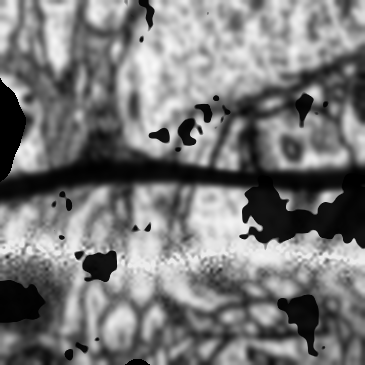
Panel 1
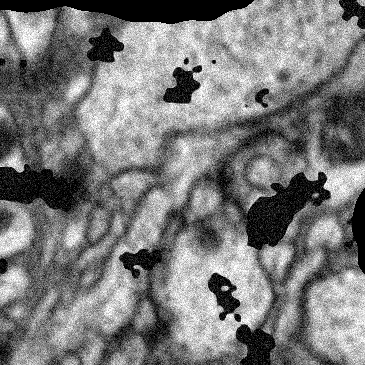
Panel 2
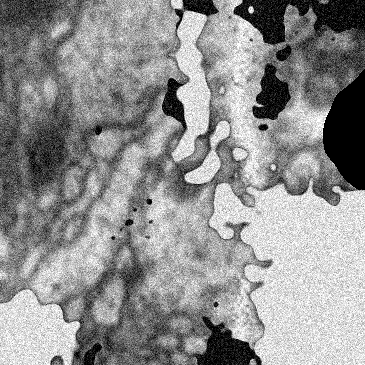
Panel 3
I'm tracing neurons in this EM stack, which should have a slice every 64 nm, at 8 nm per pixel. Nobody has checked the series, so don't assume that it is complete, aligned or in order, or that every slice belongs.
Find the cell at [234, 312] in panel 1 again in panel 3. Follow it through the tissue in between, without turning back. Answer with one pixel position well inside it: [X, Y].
[170, 343]

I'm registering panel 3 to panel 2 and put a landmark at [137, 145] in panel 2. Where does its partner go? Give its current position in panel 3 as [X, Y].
[115, 98]

